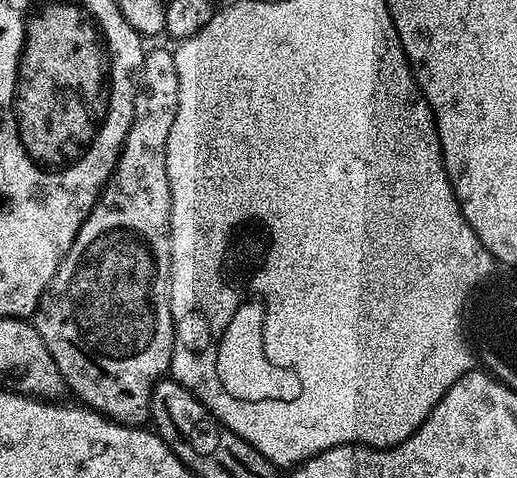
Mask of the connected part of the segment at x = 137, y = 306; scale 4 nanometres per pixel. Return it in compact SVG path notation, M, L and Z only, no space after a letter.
M148 47L143 53L143 65L139 71L139 79L135 90L135 117L129 126L129 134L119 152L119 161L111 177L103 186L99 200L93 206L89 218L81 226L73 246L65 254L57 274L52 278L39 305L33 313L33 323L37 334L49 346L49 354L53 354L53 362L57 362L57 370L61 370L64 385L76 392L78 399L88 408L108 416L119 424L143 426L151 418L151 391L159 380L168 375L171 366L171 351L175 345L175 323L171 317L171 191L169 190L169 170L167 169L167 147L169 146L169 130L173 130L173 118L177 118L177 102L179 101L179 83L177 82L177 62L175 53L168 48Z

